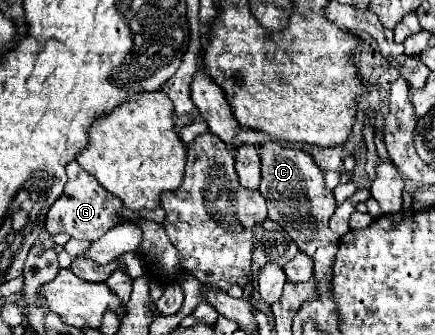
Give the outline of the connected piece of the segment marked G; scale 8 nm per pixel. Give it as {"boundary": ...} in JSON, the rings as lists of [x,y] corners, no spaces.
{"boundary":[[[71,162],[67,164],[67,184],[65,184],[65,192],[63,196],[51,206],[51,212],[47,212],[47,220],[45,220],[45,228],[49,234],[61,234],[67,232],[73,238],[79,240],[99,240],[111,226],[115,226],[115,222],[125,222],[123,218],[117,216],[117,212],[123,208],[123,204],[119,202],[119,198],[111,196],[107,190],[103,190],[103,186],[91,176],[87,174],[79,164]]]}

